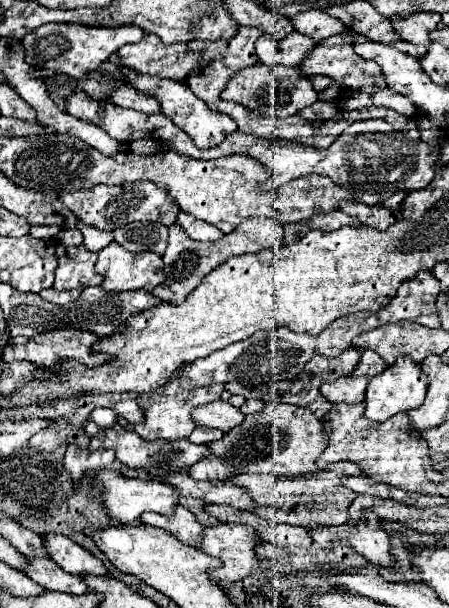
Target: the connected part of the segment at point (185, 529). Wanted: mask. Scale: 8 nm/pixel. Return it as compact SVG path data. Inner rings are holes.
M181 505L175 507L173 517L165 517L165 515L159 515L159 513L143 513L141 521L175 535L185 545L193 545L193 547L201 545L203 525L195 519L195 515L191 511L187 511Z

